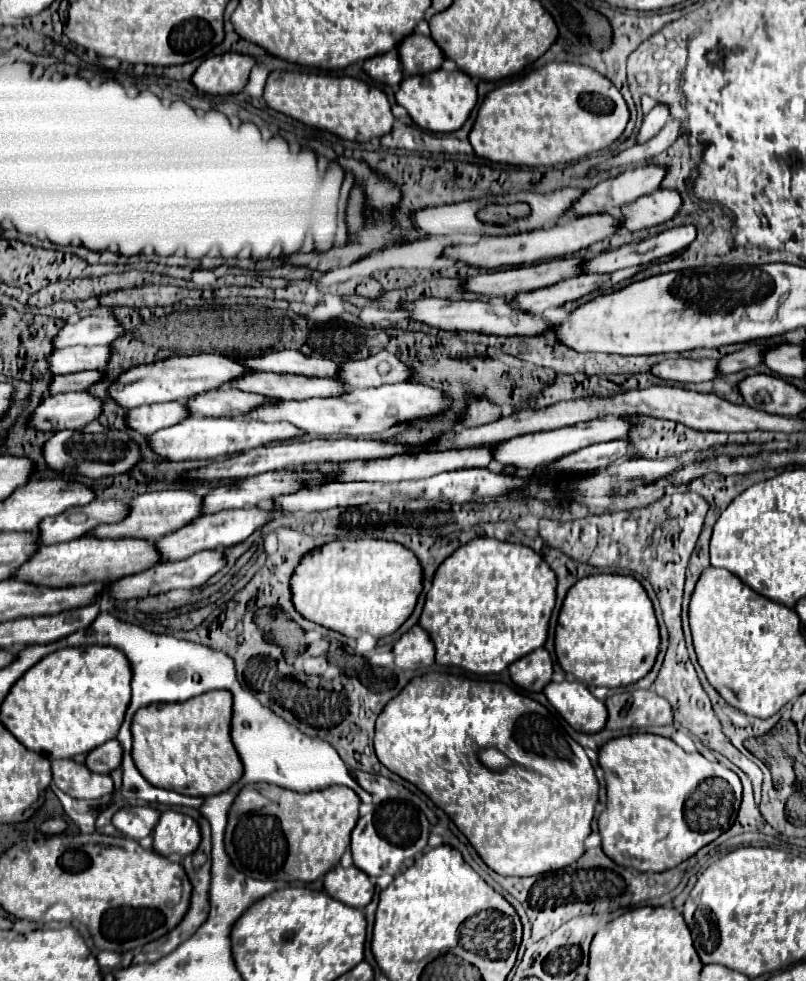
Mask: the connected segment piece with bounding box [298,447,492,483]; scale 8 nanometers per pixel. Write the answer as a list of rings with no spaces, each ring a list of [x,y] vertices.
[[[468,447],[468,449],[450,449],[440,453],[420,453],[420,455],[396,455],[390,459],[376,459],[376,461],[350,461],[350,463],[306,463],[298,469],[344,469],[344,477],[340,481],[408,481],[408,479],[428,479],[442,471],[452,469],[466,469],[466,467],[488,467],[492,463],[492,447]]]

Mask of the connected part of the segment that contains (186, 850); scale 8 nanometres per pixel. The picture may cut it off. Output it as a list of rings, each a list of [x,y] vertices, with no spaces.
[[[164,811],[160,815],[160,821],[154,829],[154,849],[158,853],[162,853],[164,857],[172,855],[172,853],[178,853],[178,855],[192,855],[198,845],[200,845],[200,827],[196,823],[196,819],[192,819],[190,815],[184,815],[184,813],[178,813],[178,811]]]

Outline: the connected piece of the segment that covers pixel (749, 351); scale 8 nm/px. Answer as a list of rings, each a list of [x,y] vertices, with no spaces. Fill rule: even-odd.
[[[748,345],[746,349],[742,351],[736,351],[736,353],[730,353],[726,357],[722,357],[718,361],[718,367],[716,367],[716,375],[718,377],[724,377],[724,375],[730,375],[730,373],[738,373],[742,369],[748,369],[748,367],[754,367],[762,361],[762,353],[764,349],[768,349],[768,345]]]

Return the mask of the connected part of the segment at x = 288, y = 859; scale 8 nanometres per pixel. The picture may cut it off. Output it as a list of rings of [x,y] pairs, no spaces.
[[[250,783],[244,785],[230,809],[226,827],[226,851],[242,873],[256,873],[260,879],[280,879],[280,881],[314,881],[326,875],[332,867],[340,863],[342,853],[350,847],[350,833],[358,821],[358,795],[344,785],[326,787],[312,793],[296,793],[272,783]]]

